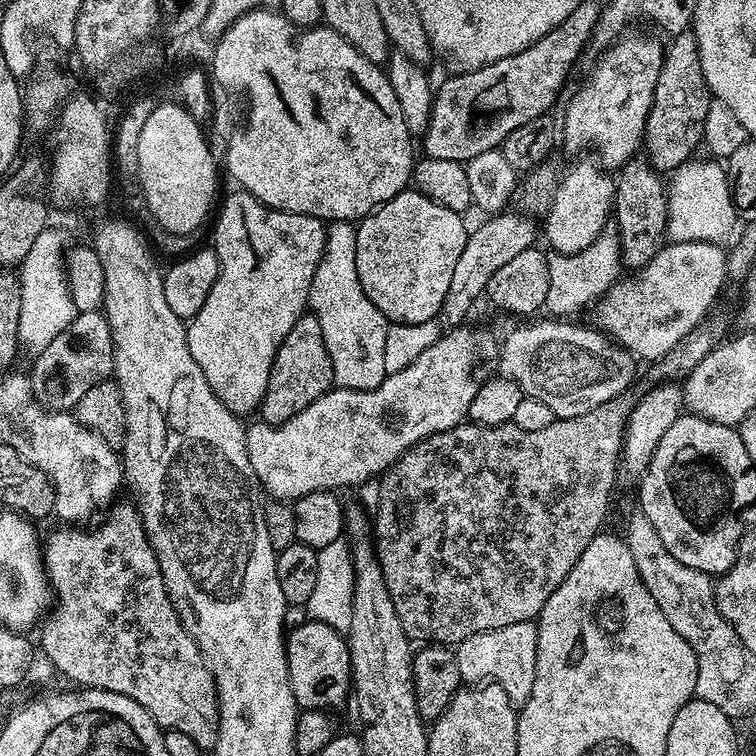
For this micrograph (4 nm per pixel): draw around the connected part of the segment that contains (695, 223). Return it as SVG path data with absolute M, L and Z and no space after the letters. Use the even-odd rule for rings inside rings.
M693 158L671 173L668 189L668 227L666 236L672 242L710 242L720 244L738 224L728 174L723 163L715 159Z

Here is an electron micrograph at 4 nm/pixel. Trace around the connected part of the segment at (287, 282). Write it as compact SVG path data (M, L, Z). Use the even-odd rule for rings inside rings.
M243 190L235 191L225 198L224 205L222 205L222 200L222 203L219 205L219 208L221 207L220 217L216 220L216 241L214 241L214 247L216 249L216 257L220 263L218 278L214 282L210 294L206 294L206 302L202 302L202 310L198 310L198 314L187 321L186 327L188 329L190 354L194 354L194 362L198 362L206 382L210 382L210 390L214 390L214 394L230 411L244 418L247 417L247 412L255 413L259 409L262 398L266 394L266 386L270 382L270 370L274 366L274 358L276 357L278 346L284 341L286 334L290 334L294 322L298 322L298 318L305 315L308 308L310 282L314 282L314 270L318 270L318 262L324 253L328 230L325 221L318 218L307 216L306 214L283 212L277 208L268 208L261 200L251 196L250 193Z

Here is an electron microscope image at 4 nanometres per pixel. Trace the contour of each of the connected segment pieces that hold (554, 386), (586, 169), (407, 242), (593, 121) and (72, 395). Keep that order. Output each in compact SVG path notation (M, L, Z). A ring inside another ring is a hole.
M560 318L540 319L517 323L520 325L505 338L504 345L500 348L499 375L515 382L525 396L546 402L546 406L550 406L550 410L554 410L557 418L562 420L601 408L606 402L615 400L618 394L629 391L631 384L628 383L638 367L631 352L621 348L615 340L595 327L579 328L576 322L565 322Z
M588 158L577 159L580 160L577 164L564 169L540 166L527 177L529 198L544 207L543 239L545 236L552 243L551 251L556 254L586 250L586 246L605 231L604 222L607 218L609 221L614 208L616 185L613 177L605 174L599 163L584 159Z
M405 190L376 211L365 216L356 224L356 269L358 282L362 282L362 290L387 320L393 324L421 324L427 320L437 319L441 315L443 299L446 298L453 277L454 266L462 255L470 233L469 226L464 225L465 217L454 210L446 210L446 206L438 206L438 202L430 202L422 193Z
M621 35L620 39L605 48L600 60L592 68L588 81L581 86L580 92L572 96L572 101L564 108L564 144L576 154L584 154L589 148L596 152L595 159L605 169L619 170L626 161L633 159L644 139L644 127L650 114L650 106L654 102L654 86L658 86L658 74L662 70L665 45L655 44L644 36Z
M103 311L77 312L74 322L50 342L41 352L35 353L30 379L36 401L49 410L72 410L76 403L98 382L112 376L114 346L112 328Z

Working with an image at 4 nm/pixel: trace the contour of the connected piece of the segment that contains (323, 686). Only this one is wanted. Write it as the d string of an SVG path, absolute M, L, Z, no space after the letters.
M311 618L305 619L305 624L300 624L296 629L289 631L286 636L284 649L288 663L288 681L297 705L304 710L333 710L340 708L344 703L349 703L352 692L352 659L348 649L347 639L330 626Z

